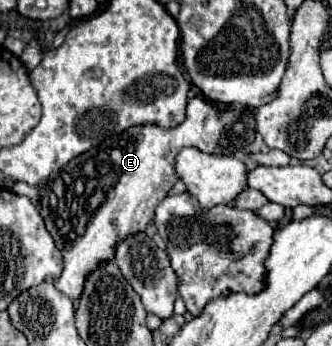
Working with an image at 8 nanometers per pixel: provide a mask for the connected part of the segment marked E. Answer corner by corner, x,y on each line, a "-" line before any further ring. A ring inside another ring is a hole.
196,96
192,100
188,100
188,108
186,108
186,120
170,130
162,130
160,126
132,126
128,130
124,130
118,136
112,136
108,140
104,140
100,146
76,156
72,162
68,162
66,168
66,222
50,222
52,218
46,218
46,230
52,234
58,250
62,252
62,262
64,262
64,270
62,274
54,280
54,286
68,294
68,298
78,300
82,290
84,290
84,282
88,278
88,274
92,270
96,270
96,266
100,266
100,262
108,262
114,258
114,250
116,246
136,234
136,232
144,232
148,222
154,220
154,210
156,206
166,198
168,190
178,182
178,174
174,172
174,158
180,152
180,148
184,146
194,146
202,152
208,154
234,154
238,150
246,148
246,136
248,136
248,144
254,140
254,112
250,108
244,106
236,106
232,110
216,110
212,104
208,104
208,100
-
74,172
82,172
82,214
70,214
72,208
72,198
76,196
76,188
74,188

